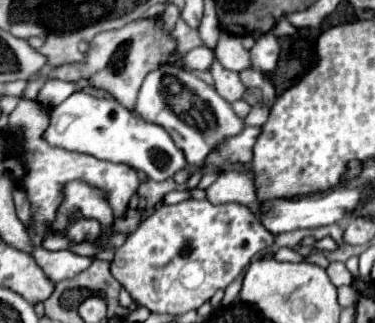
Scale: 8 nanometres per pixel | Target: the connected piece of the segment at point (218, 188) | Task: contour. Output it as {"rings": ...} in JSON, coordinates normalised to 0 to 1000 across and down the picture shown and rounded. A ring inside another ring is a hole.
{"rings":[[[605,529],[584,542],[584,554],[547,585],[547,598],[563,628],[621,628],[627,622],[627,628],[659,635],[680,666],[691,659],[691,628],[680,616],[669,529],[659,536]]]}

